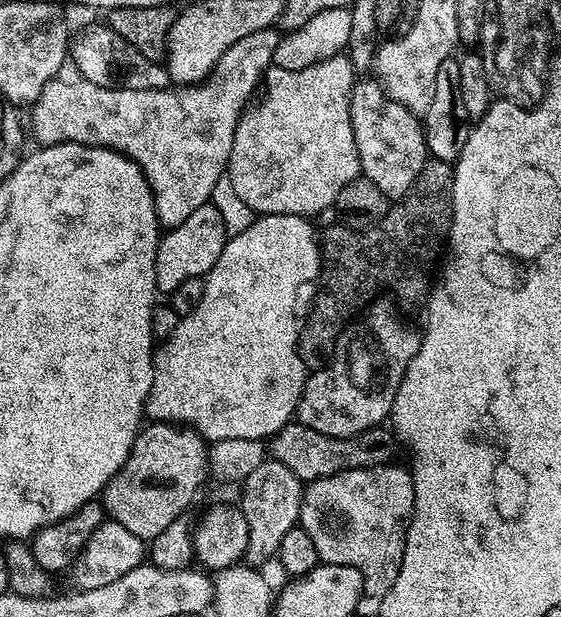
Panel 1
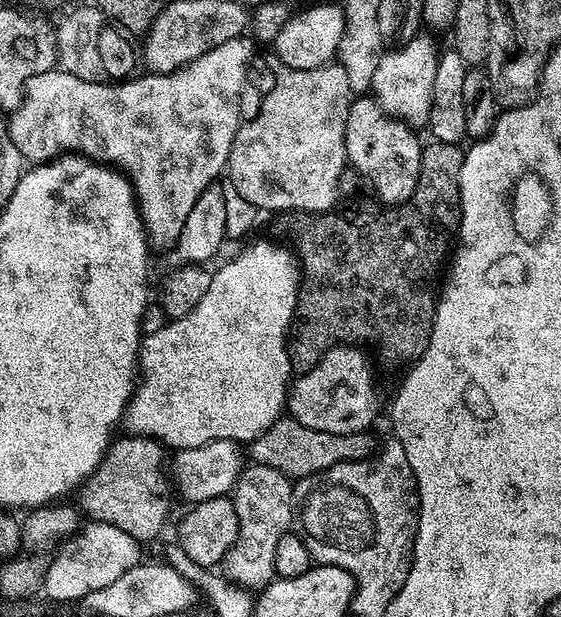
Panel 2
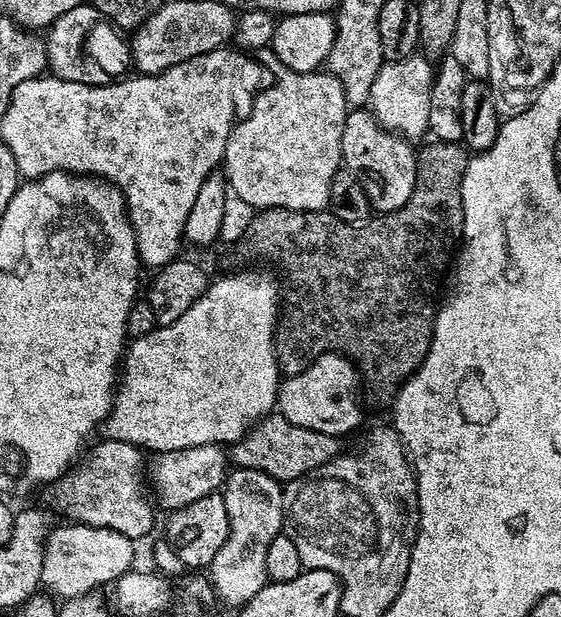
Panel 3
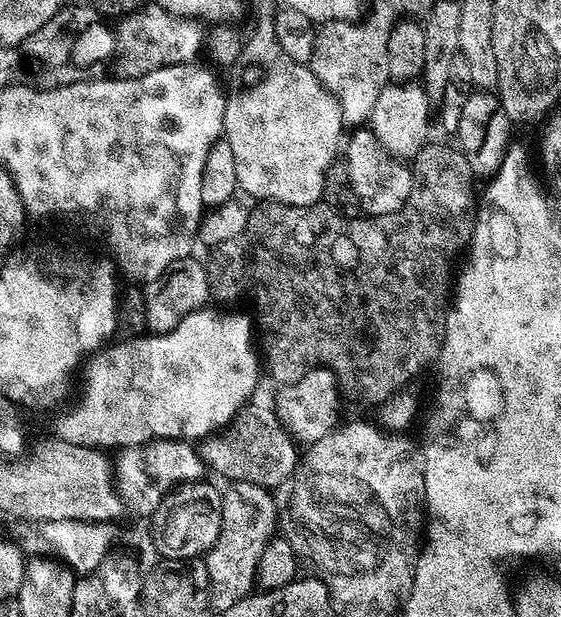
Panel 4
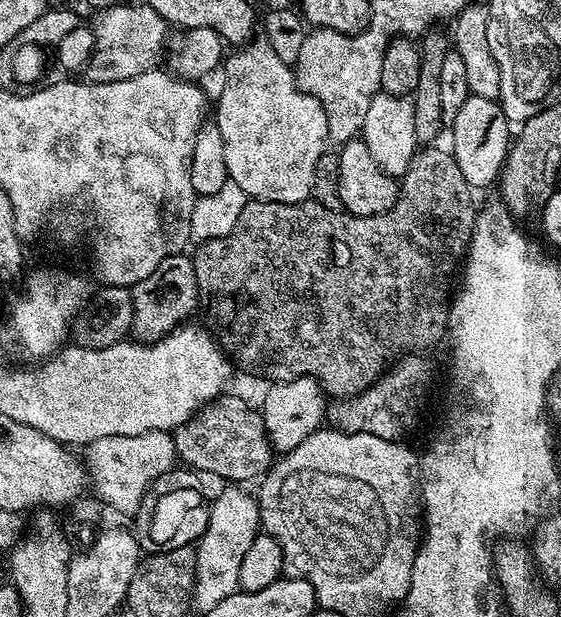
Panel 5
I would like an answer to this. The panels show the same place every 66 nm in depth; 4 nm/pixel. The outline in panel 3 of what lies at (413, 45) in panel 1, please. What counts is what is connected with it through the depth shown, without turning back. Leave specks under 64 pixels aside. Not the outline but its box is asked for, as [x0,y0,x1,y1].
[368,54,433,142]

